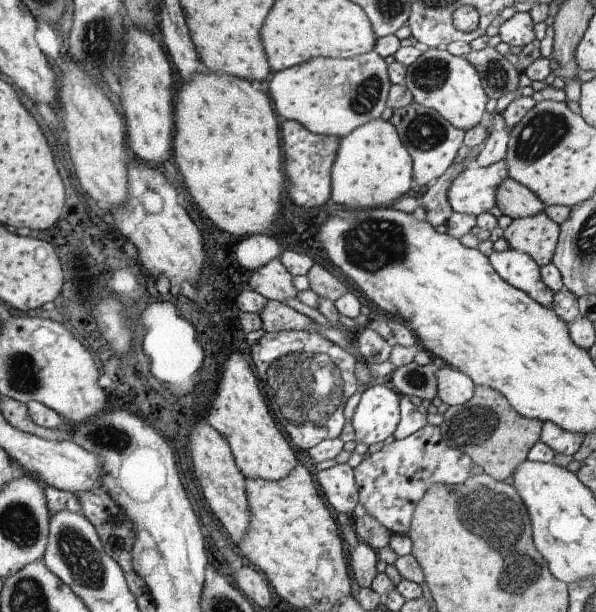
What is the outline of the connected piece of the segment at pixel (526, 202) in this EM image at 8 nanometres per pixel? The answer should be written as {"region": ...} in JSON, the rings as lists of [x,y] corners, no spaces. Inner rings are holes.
{"region":[[[508,176],[497,188],[496,204],[512,219],[529,217],[544,210],[540,199],[526,186]]]}

